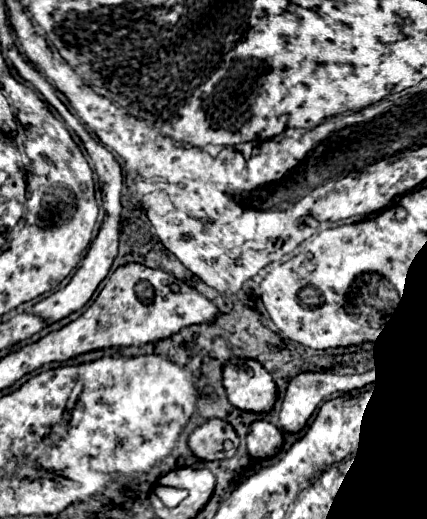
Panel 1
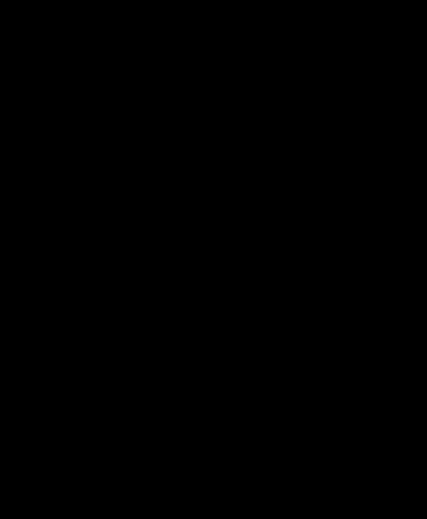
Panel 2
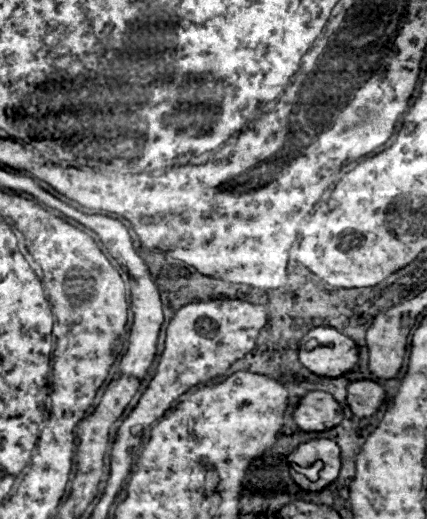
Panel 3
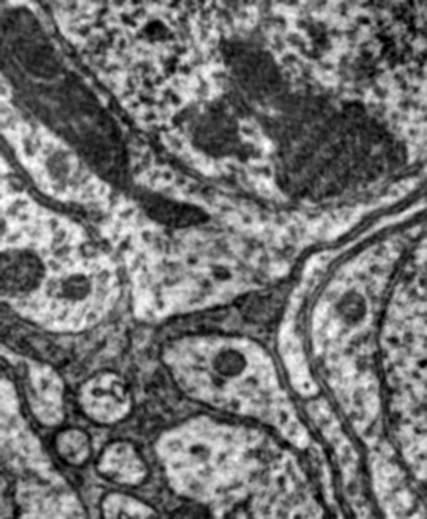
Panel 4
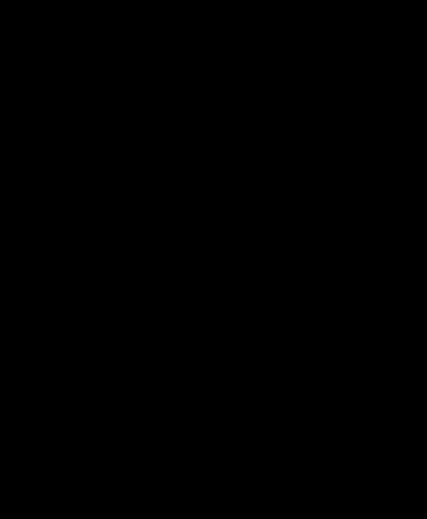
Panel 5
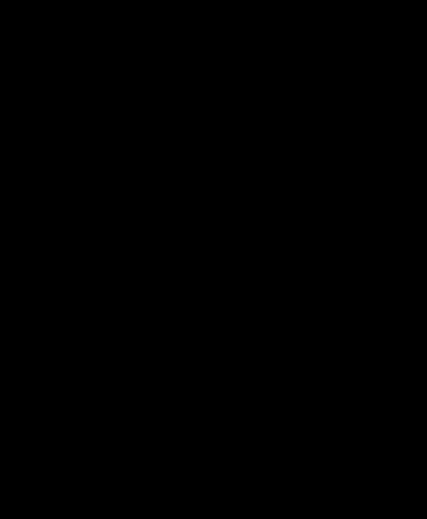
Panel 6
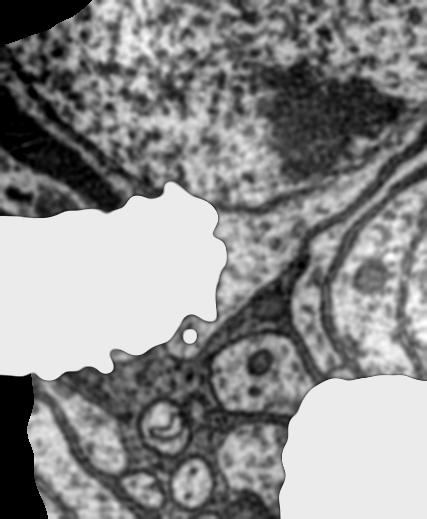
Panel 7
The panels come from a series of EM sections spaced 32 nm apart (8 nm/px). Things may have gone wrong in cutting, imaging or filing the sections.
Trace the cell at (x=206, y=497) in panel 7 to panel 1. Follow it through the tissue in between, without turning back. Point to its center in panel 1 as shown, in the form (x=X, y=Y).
(x=214, y=441)

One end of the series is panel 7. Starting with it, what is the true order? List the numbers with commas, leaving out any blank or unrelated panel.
7, 4, 3, 1

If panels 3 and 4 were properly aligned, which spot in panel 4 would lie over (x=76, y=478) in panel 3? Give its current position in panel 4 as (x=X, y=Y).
(x=367, y=496)

